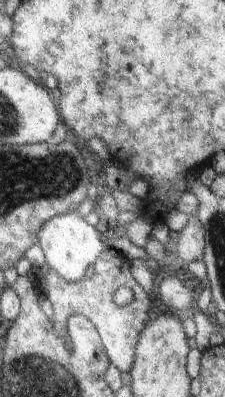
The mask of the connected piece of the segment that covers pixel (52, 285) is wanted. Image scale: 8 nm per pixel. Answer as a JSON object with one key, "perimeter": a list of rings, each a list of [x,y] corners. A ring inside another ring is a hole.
{"perimeter":[[[108,252],[102,254],[95,265],[90,277],[86,275],[80,283],[66,283],[62,277],[58,277],[54,270],[45,266],[42,269],[41,278],[37,280],[37,285],[41,285],[41,291],[52,303],[54,309],[52,326],[58,331],[58,335],[65,340],[67,347],[71,347],[71,345],[69,344],[67,327],[65,327],[66,319],[72,313],[80,313],[91,320],[99,330],[111,364],[121,372],[130,371],[135,363],[135,351],[138,349],[140,334],[151,322],[150,309],[155,309],[154,301],[148,299],[144,289],[138,285],[130,273],[130,260],[126,256]],[[120,287],[128,287],[134,293],[134,300],[127,306],[118,306],[112,300],[114,292]]]}

